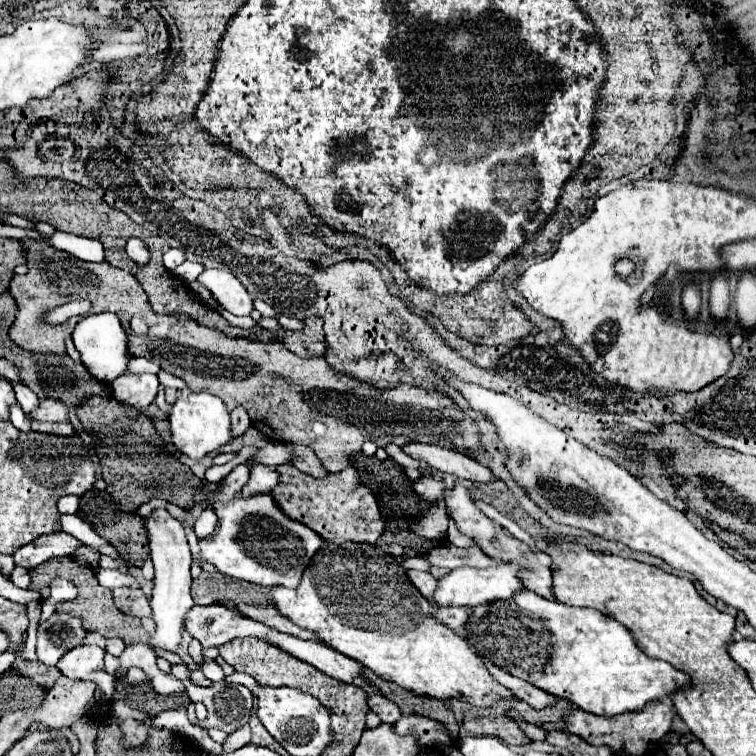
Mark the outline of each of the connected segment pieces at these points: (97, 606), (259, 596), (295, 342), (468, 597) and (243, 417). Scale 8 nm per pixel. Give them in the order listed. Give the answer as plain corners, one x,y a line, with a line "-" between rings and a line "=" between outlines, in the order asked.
53,557
53,559
49,559
49,561
45,561
45,563
29,569
29,575
31,575
29,589
37,591
41,595
41,599
47,599
49,583
55,577
65,577
65,579
73,581
75,587
77,587
77,591
79,591
79,597
75,601
69,601
69,603
59,603
55,607
55,611
57,613
69,613
73,617
79,617
81,623
83,623
83,627
87,631
100,633
105,638
119,637
125,643
135,643
135,641
145,641
147,639
147,631
141,627
141,621
135,619
135,617
123,615
113,604
112,591
97,583
95,571
91,567
87,567
87,565
79,565
73,557
=
203,571
197,579
193,579
191,595
193,595
193,601
197,605
211,605
211,603
217,603
221,599
231,599
231,601
237,603
237,609
243,615
247,615
249,619
255,619
259,623
265,623
265,625
269,625
269,627
273,627
273,629
277,629
281,633
287,633
287,635
293,635
293,637
299,637
299,639
311,639
311,641
319,641
321,643
321,639
313,631
307,631
307,629
301,629
301,627
293,625
285,615
281,615
281,611
277,611
269,587
261,587
261,585
249,583
249,581
233,579
233,577
227,577
227,575
221,575
221,573
207,573
207,571
=
307,317
305,329
301,331
273,331
273,339
283,339
285,347
289,347
299,357
323,357
325,355
325,337
323,337
323,319
=
505,563
495,565
495,567
485,567
485,569
457,567
437,581
433,601
441,607
447,607
447,605
475,607
475,605
483,605
489,601
497,601
497,599
509,599
509,595
513,595
513,591
521,591
521,589
523,589
523,583
517,579
517,567
509,567
=
237,407
233,413
231,413
231,435
233,439
235,437
241,437
247,429
249,429
251,421
249,421
249,415
243,407

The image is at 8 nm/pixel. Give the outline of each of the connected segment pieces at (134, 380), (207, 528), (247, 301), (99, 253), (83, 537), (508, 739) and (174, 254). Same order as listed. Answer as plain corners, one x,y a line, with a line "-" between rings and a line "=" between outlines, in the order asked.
125,373
111,383
113,397
127,407
127,415
137,419
155,401
159,389
157,375
153,373
=
203,509
203,513
195,521
195,535
197,535
197,539
209,537
215,531
215,523
217,523
215,513
211,509
=
205,269
199,275
199,283
203,283
213,297
233,315
249,315
253,309
251,295
247,289
231,275
227,269
=
55,231
51,235
51,243
57,249
65,249
69,255
81,259
81,261
93,261
93,263
101,263
105,259
103,253
103,245
95,239
87,239
87,237
79,237
73,233
63,233
63,231
=
63,515
61,517
61,525
63,525
63,531
65,533
71,533
73,537
77,537
83,545
87,545
89,549
93,551
99,551
103,555
109,555
113,557
115,561
121,561
123,563
123,557
117,553
117,549
113,549
103,537
99,537
89,523
85,523
81,517
77,515
=
501,715
501,717
495,717
495,719
489,719
489,717
483,717
483,719
465,719
465,725
463,725
469,733
473,735
491,735
491,737
497,737
501,741
505,741
507,745
525,745
525,743
531,743
529,737
521,731
521,727
=
169,249
169,251
163,255
163,263
165,263
165,267
167,267
169,271
175,271
175,267
181,265
183,261
185,261
185,255
183,255
183,251
179,251
179,249

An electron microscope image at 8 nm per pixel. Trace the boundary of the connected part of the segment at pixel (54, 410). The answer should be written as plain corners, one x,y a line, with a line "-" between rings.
43,397
39,399
39,407
27,417
37,421
69,421
69,411
67,411
67,405
61,403
59,399

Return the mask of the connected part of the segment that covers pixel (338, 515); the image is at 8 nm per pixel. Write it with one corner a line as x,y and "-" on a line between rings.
291,462
275,467
279,473
279,483
269,493
273,495
279,509
299,523
313,529
325,541
333,543
369,543
373,545
383,533
383,519
379,513
379,505
369,487
359,481
359,473
355,467
345,467
339,473
329,473
325,477
315,478
297,469

